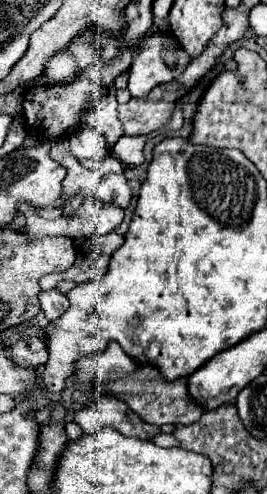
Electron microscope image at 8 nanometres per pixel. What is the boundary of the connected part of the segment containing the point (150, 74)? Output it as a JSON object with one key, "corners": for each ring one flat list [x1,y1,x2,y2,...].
{"corners":[[157,32,157,34,151,34,151,36,143,38,143,50,135,52,135,60,131,64,129,90,131,90,133,96,143,96,151,88,177,78,187,68,187,64,191,62,187,52,177,48,179,66,175,70,169,70,163,64,163,58,161,58,161,46,165,42,169,42,165,32]]}

